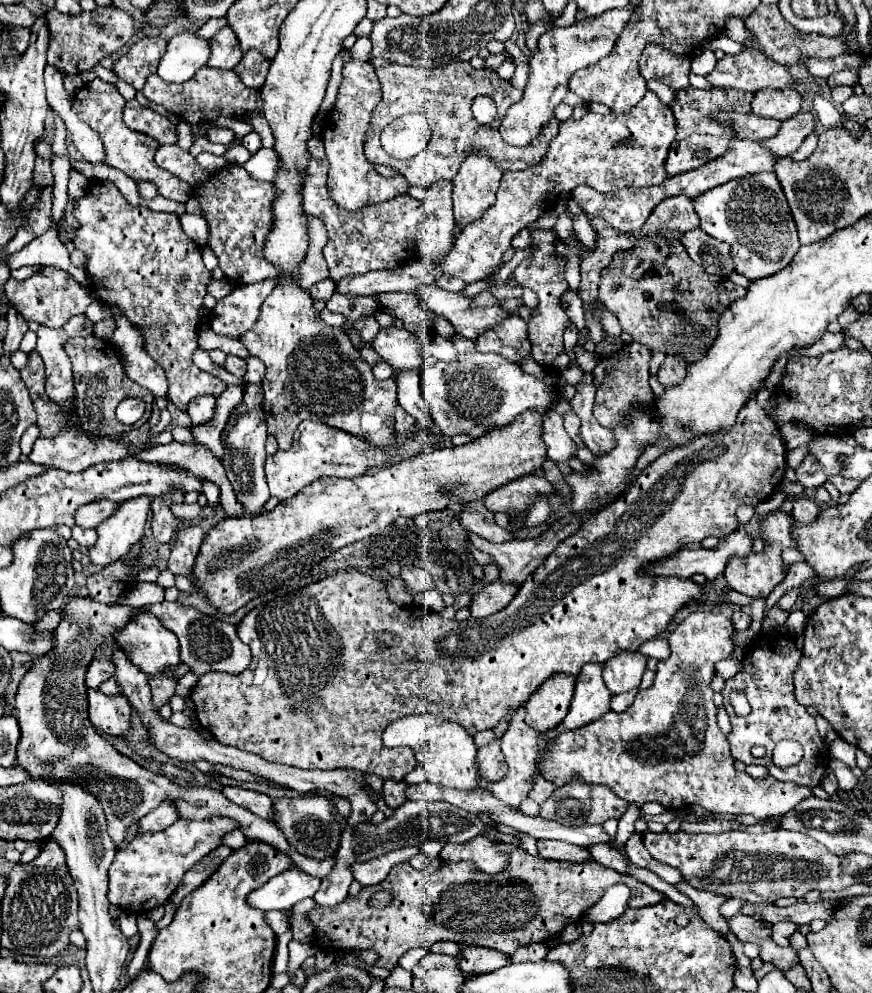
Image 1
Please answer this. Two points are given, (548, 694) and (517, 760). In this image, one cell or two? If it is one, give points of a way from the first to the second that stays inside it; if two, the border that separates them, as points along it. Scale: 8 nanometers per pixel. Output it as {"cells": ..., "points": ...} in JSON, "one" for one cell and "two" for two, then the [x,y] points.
{"cells":"two","points":[[524,707],[527,712],[525,717],[526,724],[528,724],[530,728],[533,728],[533,731],[539,732],[542,736]]}

